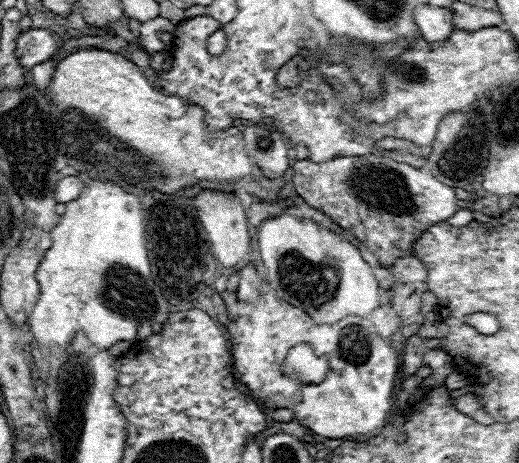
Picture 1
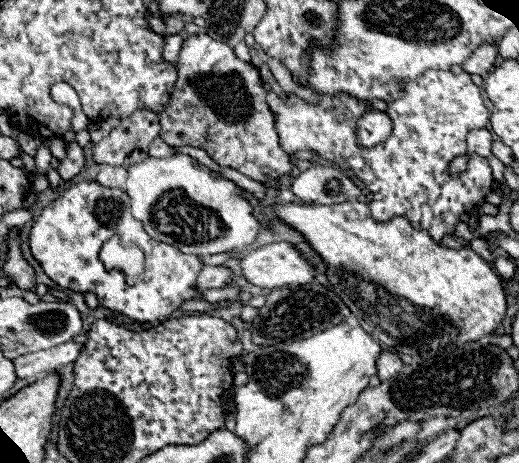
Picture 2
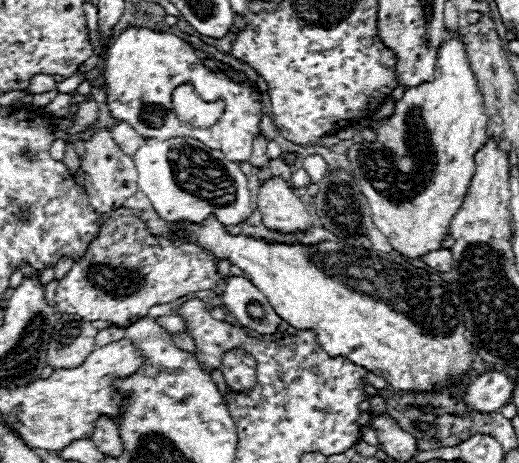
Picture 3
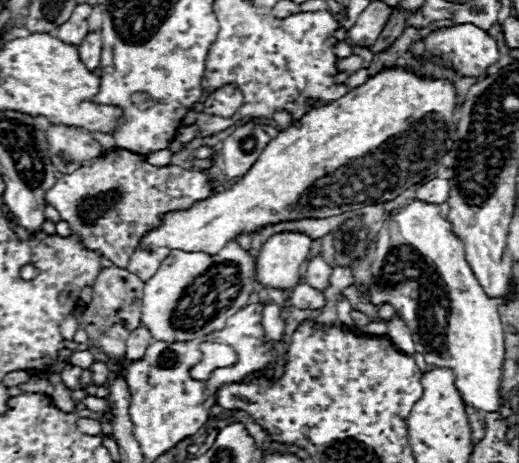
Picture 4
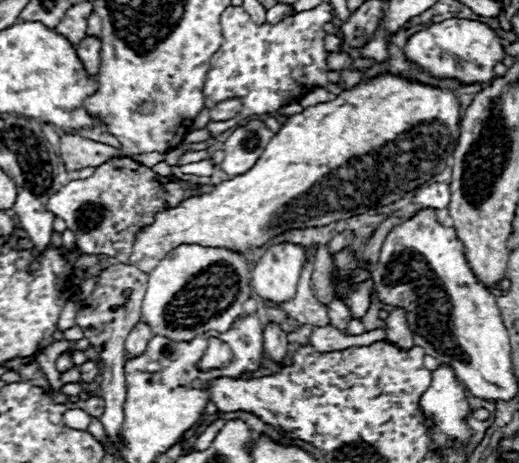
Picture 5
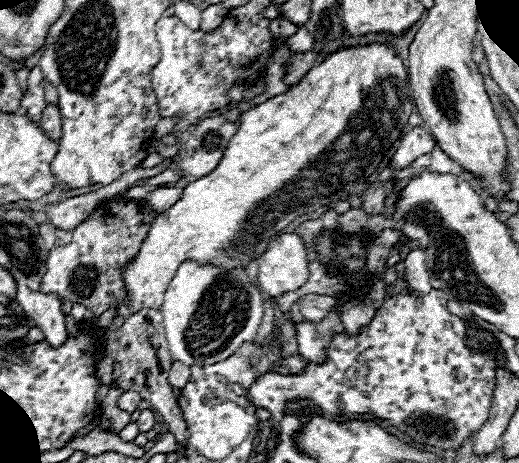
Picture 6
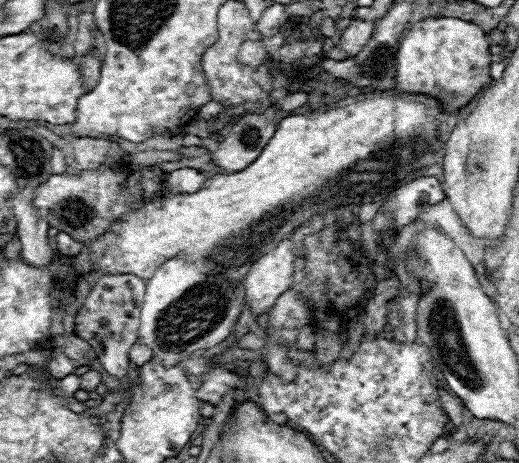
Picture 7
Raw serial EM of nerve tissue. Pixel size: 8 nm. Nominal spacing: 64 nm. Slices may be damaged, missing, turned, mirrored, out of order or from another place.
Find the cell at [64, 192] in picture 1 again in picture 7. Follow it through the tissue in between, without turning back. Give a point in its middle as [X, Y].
[402, 206]

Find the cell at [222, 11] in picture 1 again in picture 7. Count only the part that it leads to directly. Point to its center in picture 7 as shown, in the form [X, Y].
[275, 19]

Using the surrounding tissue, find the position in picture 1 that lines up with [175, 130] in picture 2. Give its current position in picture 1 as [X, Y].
[384, 248]

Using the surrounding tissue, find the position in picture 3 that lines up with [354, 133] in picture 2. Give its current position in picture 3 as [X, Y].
[229, 359]

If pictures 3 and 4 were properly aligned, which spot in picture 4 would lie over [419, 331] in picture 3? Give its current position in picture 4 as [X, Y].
[411, 118]

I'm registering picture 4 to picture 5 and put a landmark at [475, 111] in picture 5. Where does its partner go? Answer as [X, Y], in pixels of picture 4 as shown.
[468, 109]

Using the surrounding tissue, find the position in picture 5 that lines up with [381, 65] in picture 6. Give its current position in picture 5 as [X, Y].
[429, 117]

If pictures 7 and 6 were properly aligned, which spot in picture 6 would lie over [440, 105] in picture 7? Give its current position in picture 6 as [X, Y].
[391, 49]

